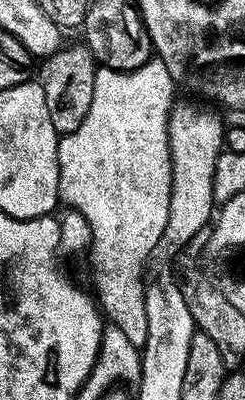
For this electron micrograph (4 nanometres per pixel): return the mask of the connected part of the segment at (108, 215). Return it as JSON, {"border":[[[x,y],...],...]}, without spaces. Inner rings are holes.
{"border":[[[157,55],[127,73],[107,69],[96,79],[92,107],[88,107],[84,123],[80,123],[76,131],[58,138],[58,196],[69,208],[84,215],[92,229],[96,265],[102,268],[101,312],[108,318],[109,324],[124,331],[129,342],[139,347],[146,342],[148,335],[146,264],[158,245],[160,249],[163,244],[164,227],[168,223],[172,191],[168,119],[176,104],[174,92],[176,86],[172,75],[168,75],[168,67],[164,67]]]}

